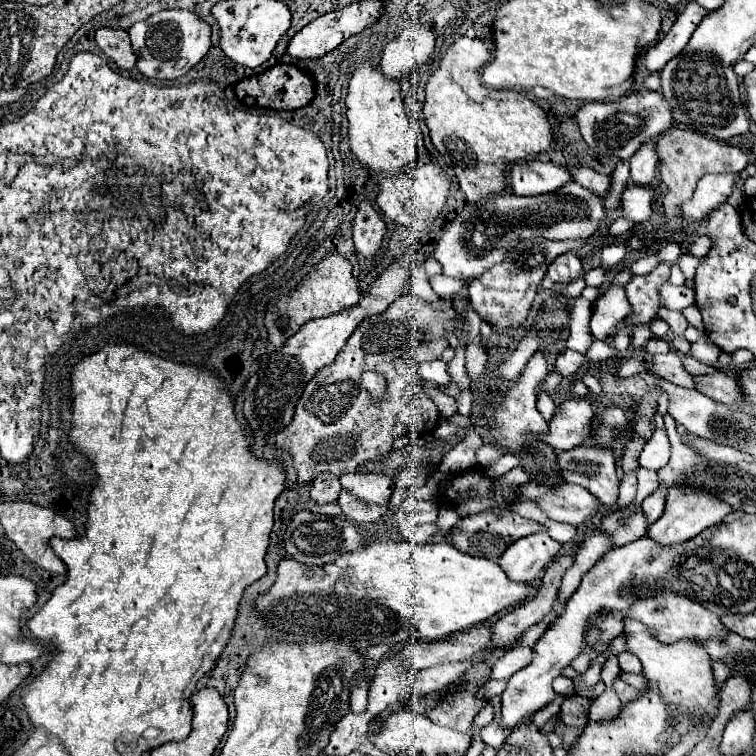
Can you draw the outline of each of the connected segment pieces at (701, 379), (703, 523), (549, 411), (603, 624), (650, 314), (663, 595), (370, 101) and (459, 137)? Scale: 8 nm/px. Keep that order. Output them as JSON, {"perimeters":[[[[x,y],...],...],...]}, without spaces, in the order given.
{"perimeters":[[[[715,371],[709,375],[693,375],[695,387],[699,393],[725,403],[725,405],[733,405],[739,399],[739,387],[737,387],[737,379],[731,373],[723,373],[723,371]]],[[[675,487],[673,491],[669,491],[667,503],[665,503],[665,511],[649,527],[647,537],[651,541],[655,541],[657,545],[661,545],[661,547],[671,547],[671,545],[687,543],[689,539],[693,539],[695,535],[699,535],[703,529],[721,523],[721,519],[725,519],[725,515],[729,515],[731,511],[733,509],[727,503],[721,503],[719,499],[713,499],[711,495],[695,493],[695,491],[677,491],[677,487]]],[[[539,391],[539,399],[537,399],[539,403],[539,411],[541,411],[541,415],[549,421],[551,417],[553,417],[553,413],[555,413],[555,403],[553,403],[553,399],[551,399],[551,395],[547,395],[545,391]]],[[[621,613],[597,615],[597,619],[593,619],[593,623],[603,631],[603,641],[611,641],[611,639],[615,639],[617,635],[621,635],[621,631],[623,631],[621,619],[623,619]]],[[[659,263],[649,275],[635,275],[627,285],[627,299],[633,305],[631,315],[627,317],[627,323],[649,323],[655,319],[655,315],[661,309],[661,295],[659,289],[669,279],[669,265]]],[[[661,591],[657,595],[651,597],[643,597],[639,599],[633,607],[629,607],[627,617],[641,621],[645,627],[653,629],[655,639],[661,643],[677,643],[681,639],[709,639],[715,635],[721,635],[725,631],[721,619],[707,611],[705,607],[701,607],[699,603],[693,603],[691,599],[687,599],[681,593],[671,593],[671,591]]],[[[361,63],[353,69],[345,105],[349,119],[351,151],[369,169],[397,173],[403,167],[419,161],[419,153],[425,153],[423,137],[413,135],[411,123],[405,115],[405,107],[401,99],[401,81],[385,77],[381,65]]],[[[457,39],[439,59],[437,69],[425,85],[427,97],[423,109],[431,143],[455,171],[461,191],[473,203],[503,191],[505,167],[509,163],[543,153],[553,141],[549,121],[539,105],[523,93],[489,89],[477,83],[477,55],[491,55],[483,41]]]]}

